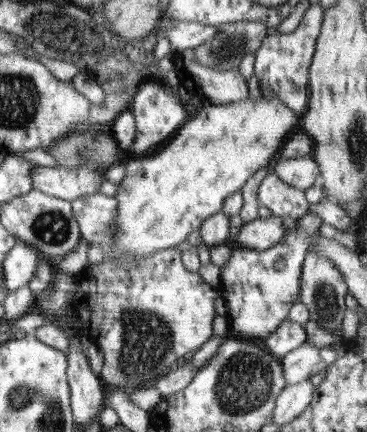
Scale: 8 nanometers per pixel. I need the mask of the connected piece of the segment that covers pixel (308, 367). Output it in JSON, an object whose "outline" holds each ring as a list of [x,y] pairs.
{"outline":[[[302,344],[280,359],[285,383],[292,385],[309,379],[336,361],[337,353],[329,346]]]}

